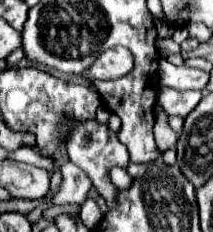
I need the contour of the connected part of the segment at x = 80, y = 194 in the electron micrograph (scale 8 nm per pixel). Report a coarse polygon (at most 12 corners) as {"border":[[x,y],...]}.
{"border":[[72,162],[60,168],[62,182],[50,206],[82,204],[90,178]]}

